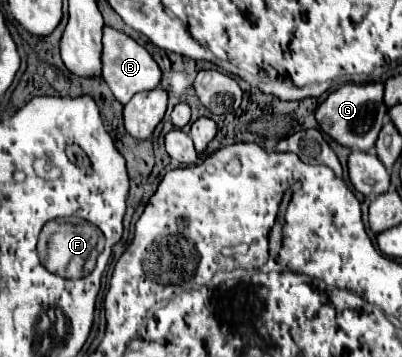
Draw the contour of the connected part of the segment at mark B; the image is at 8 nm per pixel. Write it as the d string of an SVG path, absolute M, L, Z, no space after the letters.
M104 27L104 39L102 39L102 43L104 43L104 51L102 51L104 69L102 69L102 77L108 83L108 87L114 93L114 97L122 105L126 105L132 99L132 95L136 95L140 91L152 91L152 89L156 89L160 85L162 71L160 71L158 63L132 37L128 37L126 33L116 31L112 27Z

